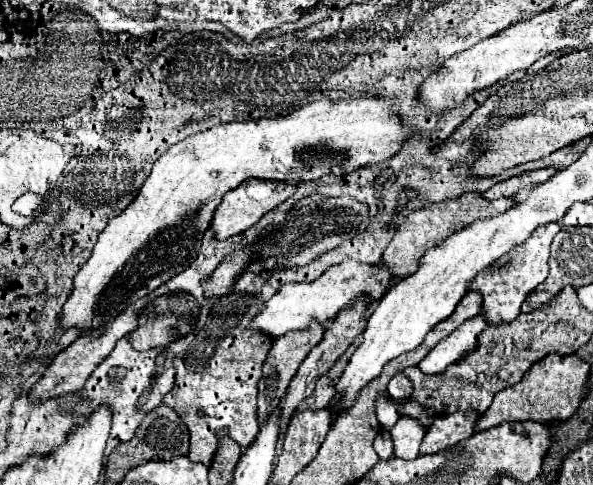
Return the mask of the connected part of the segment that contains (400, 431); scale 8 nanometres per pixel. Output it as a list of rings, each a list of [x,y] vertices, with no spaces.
[[[400,417],[398,423],[388,431],[394,443],[394,453],[400,459],[414,459],[418,457],[420,443],[424,439],[424,431],[418,425],[418,421],[412,421],[410,417]]]

